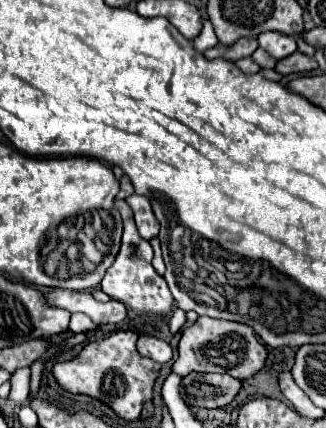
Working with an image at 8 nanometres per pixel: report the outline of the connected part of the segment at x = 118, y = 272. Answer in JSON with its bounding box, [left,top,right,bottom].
[100,199,172,317]

